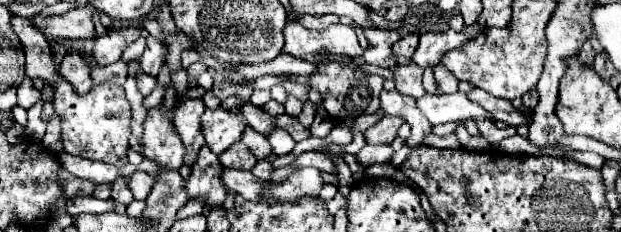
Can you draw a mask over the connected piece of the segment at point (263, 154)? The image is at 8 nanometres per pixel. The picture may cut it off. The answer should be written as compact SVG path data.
M247 126L247 130L245 130L245 134L243 134L243 138L241 138L241 140L249 146L249 150L251 150L257 158L267 158L267 156L269 156L269 152L271 152L267 136L263 136L263 134L255 132L251 126Z

